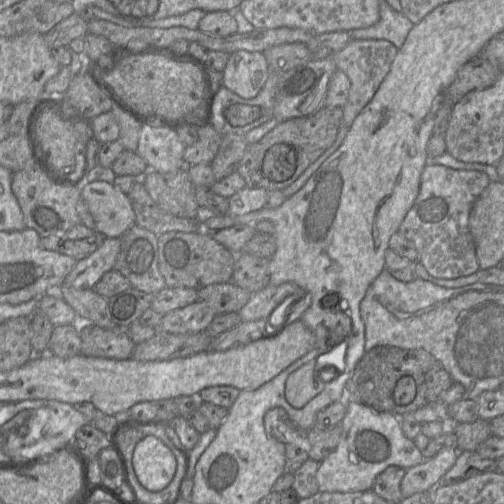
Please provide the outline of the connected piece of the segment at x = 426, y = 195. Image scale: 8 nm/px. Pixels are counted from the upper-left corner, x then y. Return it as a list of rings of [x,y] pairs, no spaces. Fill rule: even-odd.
[[[436,164],[424,167],[419,194],[404,217],[398,233],[414,243],[419,261],[432,277],[456,279],[474,274],[480,269],[469,229],[469,215],[490,182],[487,174],[479,171],[455,170]]]

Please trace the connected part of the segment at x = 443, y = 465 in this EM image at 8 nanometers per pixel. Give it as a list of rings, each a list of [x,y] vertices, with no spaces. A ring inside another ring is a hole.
[[[456,448],[444,449],[432,458],[407,469],[400,484],[402,498],[433,490],[442,476],[455,464],[458,452]]]

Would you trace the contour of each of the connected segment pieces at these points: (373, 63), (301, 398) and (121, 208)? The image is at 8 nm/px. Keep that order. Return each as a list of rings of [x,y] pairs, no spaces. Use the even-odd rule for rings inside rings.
[[[351,39],[340,51],[332,52],[338,70],[350,79],[351,88],[343,109],[342,124],[350,128],[356,116],[369,103],[388,74],[398,49],[385,39]]]
[[[333,347],[289,375],[285,384],[285,398],[292,407],[303,408],[323,391],[326,382],[320,379],[318,374],[321,373],[325,377],[331,377],[334,374],[334,371],[330,371],[327,362],[328,359],[332,359],[330,353]],[[324,369],[327,369],[326,373],[321,371]]]
[[[94,181],[80,189],[97,231],[105,238],[120,238],[135,224],[135,213],[128,194],[114,184]]]

